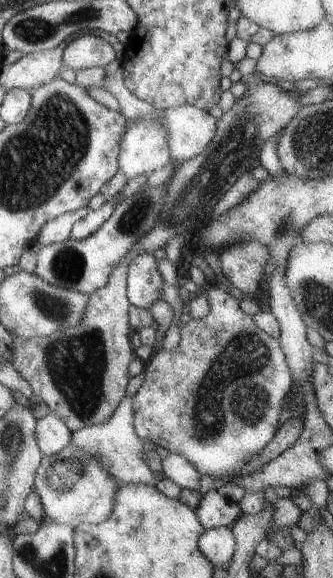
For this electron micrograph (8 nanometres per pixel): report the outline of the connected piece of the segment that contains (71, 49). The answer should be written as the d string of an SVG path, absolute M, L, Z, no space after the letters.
M86 33L77 36L66 46L61 65L75 70L105 67L114 58L116 58L114 48L108 41Z

